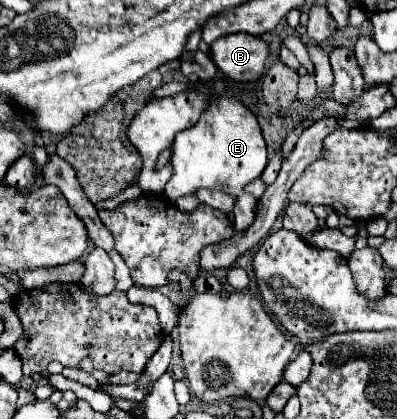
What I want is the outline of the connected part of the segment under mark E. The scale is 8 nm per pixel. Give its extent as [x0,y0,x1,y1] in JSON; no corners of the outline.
[167,98,267,230]

